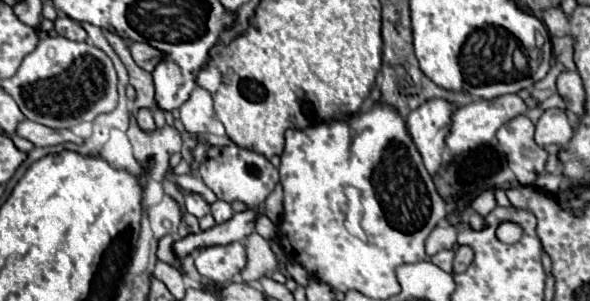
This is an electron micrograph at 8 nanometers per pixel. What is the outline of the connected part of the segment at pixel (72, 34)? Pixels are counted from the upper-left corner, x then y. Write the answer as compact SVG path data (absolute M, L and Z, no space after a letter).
M57 18L55 20L55 30L59 36L65 36L69 40L75 42L85 42L87 40L87 32L81 28L81 24L77 20L71 18Z

